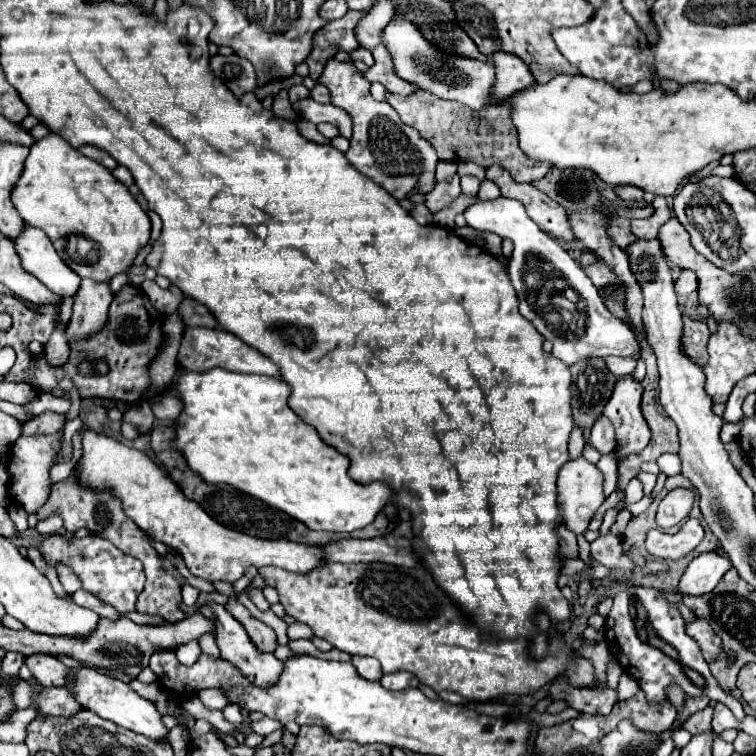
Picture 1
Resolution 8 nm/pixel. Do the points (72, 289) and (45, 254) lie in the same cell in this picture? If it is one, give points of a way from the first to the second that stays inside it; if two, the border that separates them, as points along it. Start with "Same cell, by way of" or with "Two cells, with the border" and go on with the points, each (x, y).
Same cell, by way of (54, 272)

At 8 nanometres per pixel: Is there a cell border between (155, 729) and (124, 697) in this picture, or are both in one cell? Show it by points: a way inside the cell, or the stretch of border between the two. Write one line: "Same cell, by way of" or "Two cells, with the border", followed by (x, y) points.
Same cell, by way of (149, 728)

